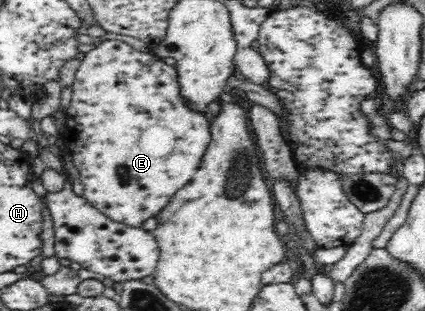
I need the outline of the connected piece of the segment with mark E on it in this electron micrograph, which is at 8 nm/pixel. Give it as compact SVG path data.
M104 40L96 48L82 55L82 61L78 67L72 84L72 98L70 107L65 113L65 132L62 135L64 149L69 159L78 170L79 181L83 185L83 196L116 223L128 225L128 227L140 228L148 218L156 217L164 206L170 202L171 197L196 175L196 169L202 161L202 155L210 143L209 122L203 112L192 109L187 104L187 99L181 94L177 68L166 64L160 56L152 51L142 52L132 48L122 40Z

